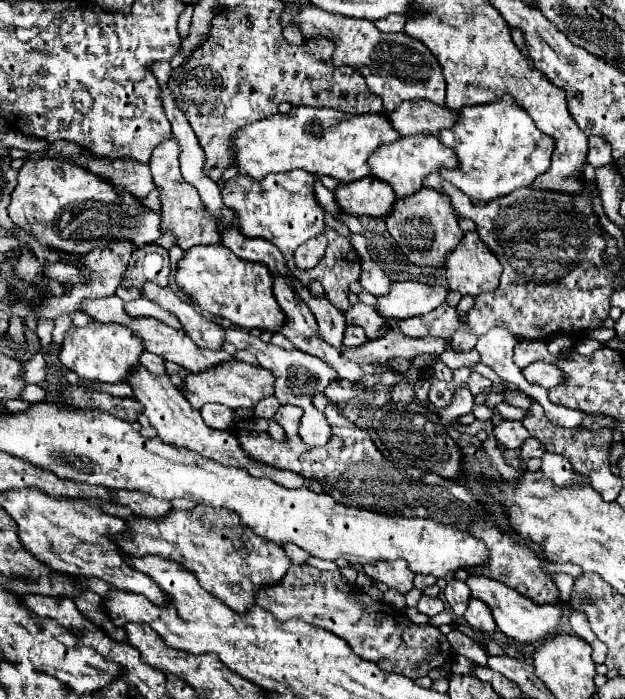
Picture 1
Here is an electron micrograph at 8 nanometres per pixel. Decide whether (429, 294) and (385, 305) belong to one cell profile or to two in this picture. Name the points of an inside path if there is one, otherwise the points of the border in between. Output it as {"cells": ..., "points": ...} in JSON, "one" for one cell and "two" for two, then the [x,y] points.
{"cells":"one","points":[[407,296]]}

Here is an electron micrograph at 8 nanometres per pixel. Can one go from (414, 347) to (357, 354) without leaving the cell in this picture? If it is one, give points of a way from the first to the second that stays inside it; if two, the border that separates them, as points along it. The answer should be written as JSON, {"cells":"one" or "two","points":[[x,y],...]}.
{"cells":"one","points":[[382,352]]}

